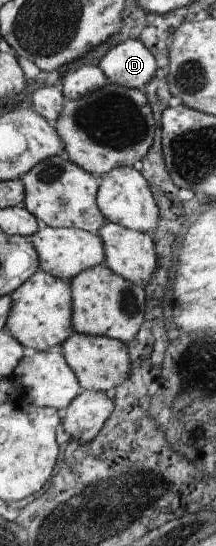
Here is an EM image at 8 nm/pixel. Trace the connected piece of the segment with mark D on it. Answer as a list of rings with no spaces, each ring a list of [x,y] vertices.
[[[124,38],[102,57],[98,64],[110,83],[127,88],[144,89],[157,74],[157,57],[139,39]]]

